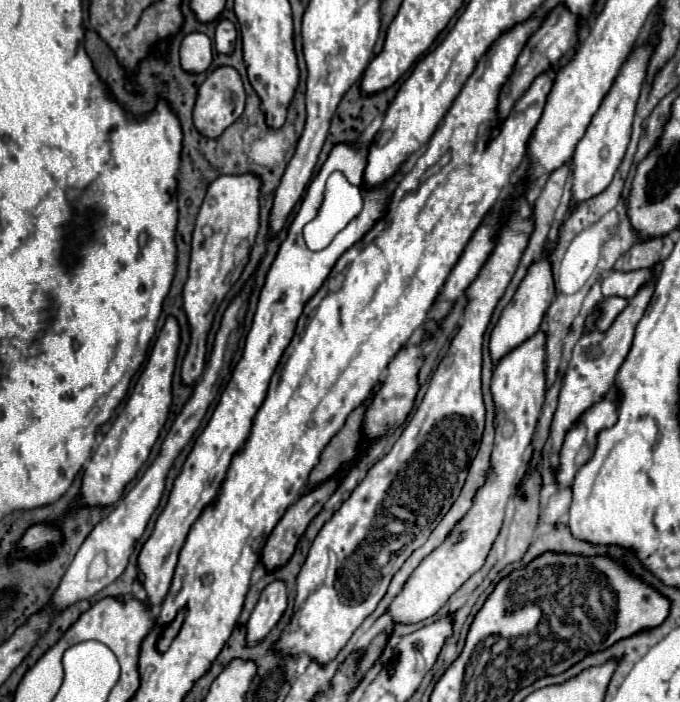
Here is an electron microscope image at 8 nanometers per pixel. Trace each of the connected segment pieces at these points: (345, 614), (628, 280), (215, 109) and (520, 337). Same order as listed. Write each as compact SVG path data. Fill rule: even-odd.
M520 177L506 193L500 209L504 221L496 233L494 249L478 277L466 289L468 305L464 309L462 325L434 371L420 407L406 423L394 447L368 471L350 499L342 503L314 539L296 581L294 615L284 629L280 643L276 643L280 651L292 651L292 655L308 653L318 663L334 659L386 595L394 573L412 551L426 543L432 529L458 499L470 463L478 453L486 421L480 383L484 333L534 231L534 207L526 201L528 189L530 181ZM524 205L528 207L528 215L522 215ZM330 551L338 557L338 577L332 585L326 585Z
M648 269L644 271L612 271L602 279L602 295L604 297L624 297L630 299L640 289L640 283L644 283L644 275L648 275Z
M220 67L200 85L194 105L194 127L208 139L220 137L244 111L244 87L240 75L232 67Z
M558 237L546 241L542 257L540 257L538 261L534 261L534 263L528 267L528 273L526 273L526 277L522 279L522 283L520 283L516 295L512 297L512 301L508 303L508 307L502 311L500 321L498 321L496 327L492 329L492 337L490 337L490 355L492 355L492 361L494 361L494 363L498 363L500 357L504 357L510 349L518 347L522 341L526 341L528 337L532 337L532 335L540 329L542 317L544 317L546 309L550 307L552 299L556 297L554 277L552 277L552 265L550 265L550 255L552 255L552 251L556 249L556 245L558 245Z

